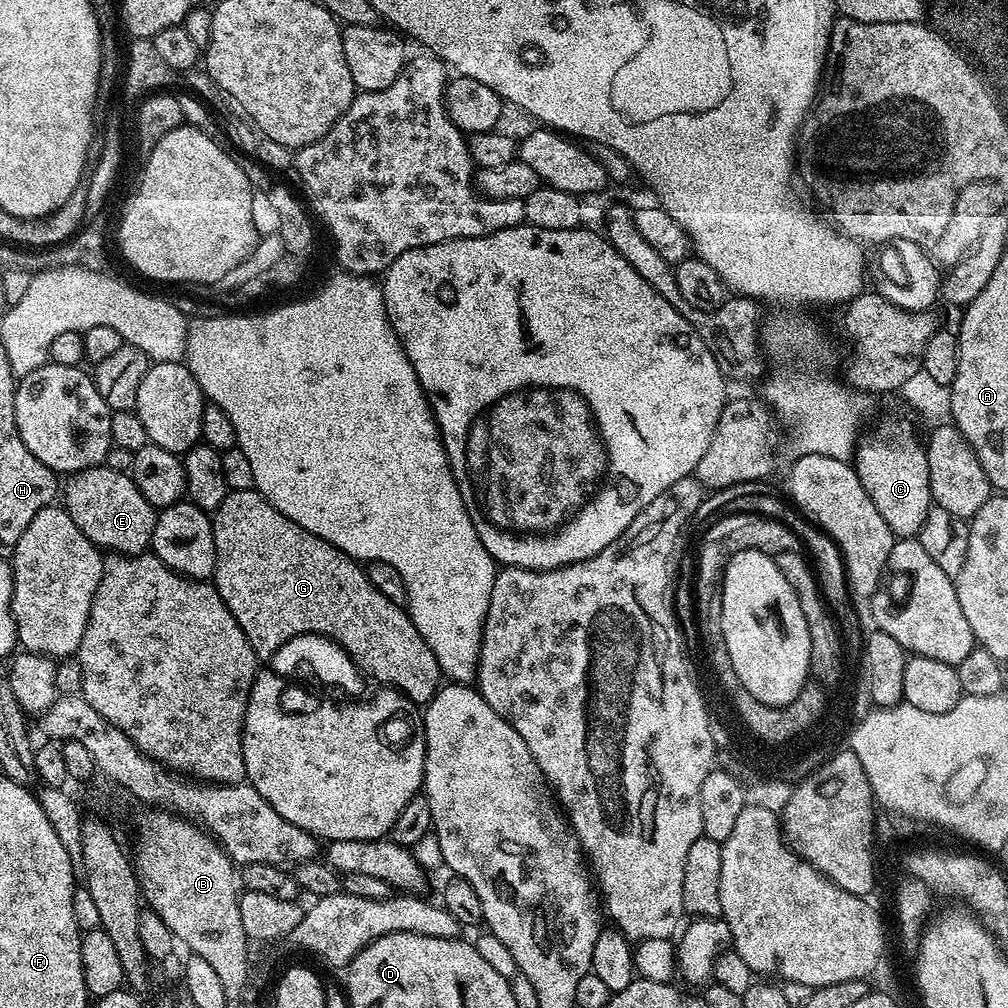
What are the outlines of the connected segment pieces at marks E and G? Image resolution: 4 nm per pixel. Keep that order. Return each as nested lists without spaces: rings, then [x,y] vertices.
[[[97,466],[71,473],[65,480],[68,481],[62,484],[62,507],[92,544],[122,556],[139,556],[149,551],[158,512],[142,498],[129,473]]]
[[[255,490],[231,491],[212,516],[212,529],[214,530],[214,546],[216,547],[214,587],[218,590],[220,597],[224,599],[224,605],[228,607],[230,614],[234,614],[238,626],[242,626],[242,630],[254,650],[257,661],[268,662],[279,647],[282,647],[284,643],[290,641],[296,635],[316,633],[328,636],[339,643],[348,652],[349,658],[354,661],[365,677],[371,678],[373,676],[374,679],[381,680],[381,685],[391,686],[403,692],[413,704],[417,706],[427,705],[428,701],[436,695],[442,684],[442,673],[434,654],[430,650],[430,646],[426,646],[422,634],[418,634],[412,617],[408,615],[407,611],[401,605],[390,602],[390,598],[386,598],[386,594],[378,594],[378,590],[374,590],[374,586],[368,581],[367,571],[351,556],[347,556],[345,552],[338,550],[330,542],[310,534],[310,530],[298,526],[298,522],[290,522],[290,518],[286,518],[286,514],[279,512],[271,502],[264,499]]]

